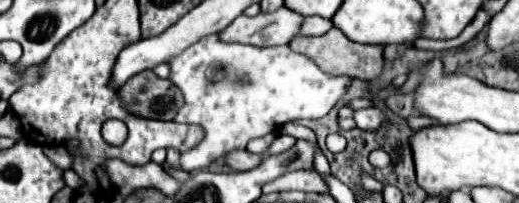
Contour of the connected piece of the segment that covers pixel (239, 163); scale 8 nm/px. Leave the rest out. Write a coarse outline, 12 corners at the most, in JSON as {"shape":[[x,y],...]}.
{"shape":[[231,150],[223,160],[233,170],[259,166],[261,156]]}

